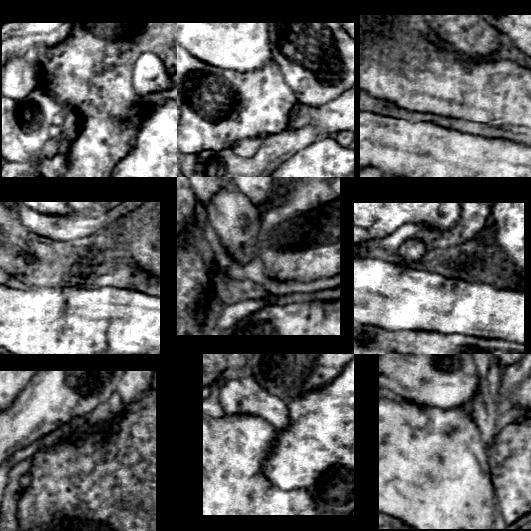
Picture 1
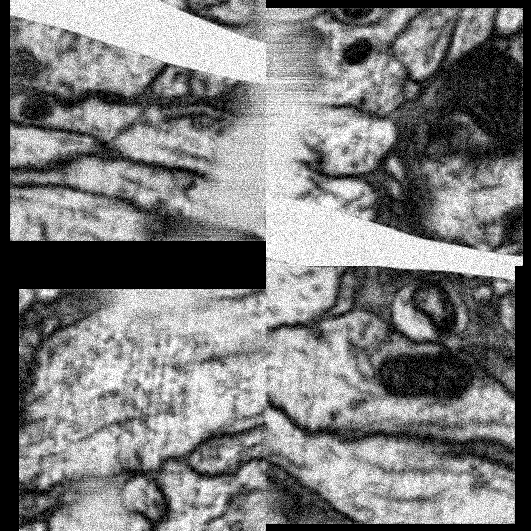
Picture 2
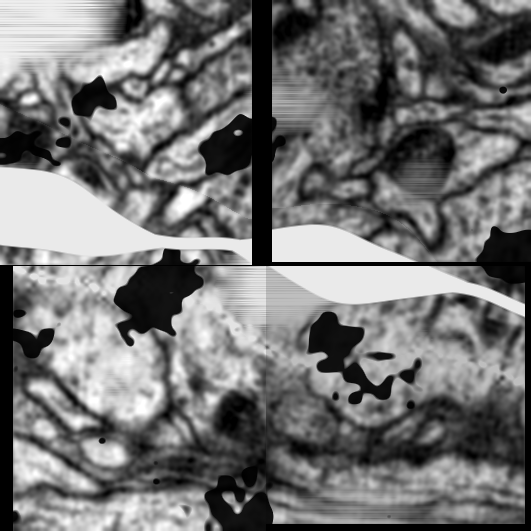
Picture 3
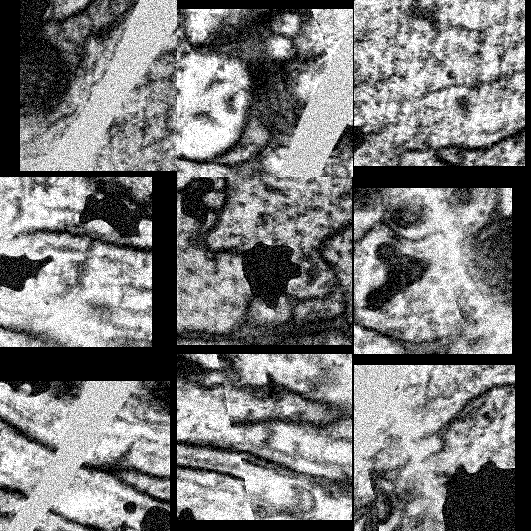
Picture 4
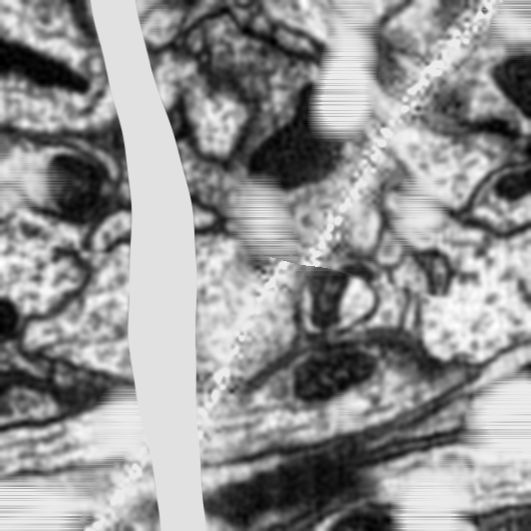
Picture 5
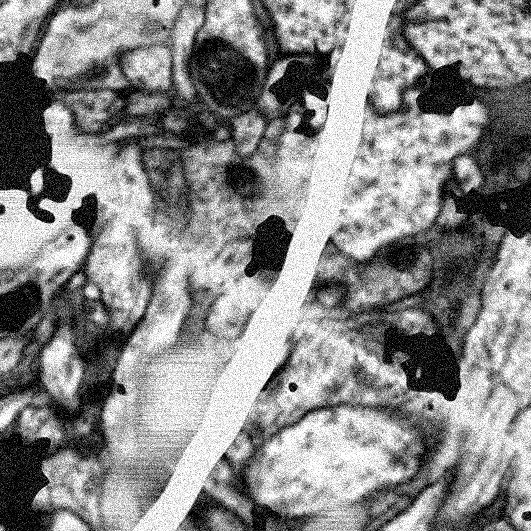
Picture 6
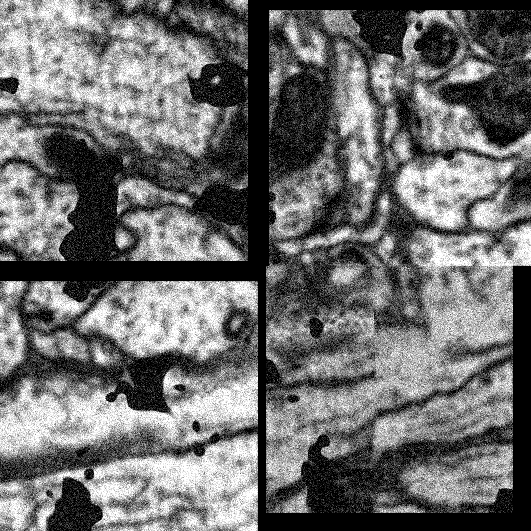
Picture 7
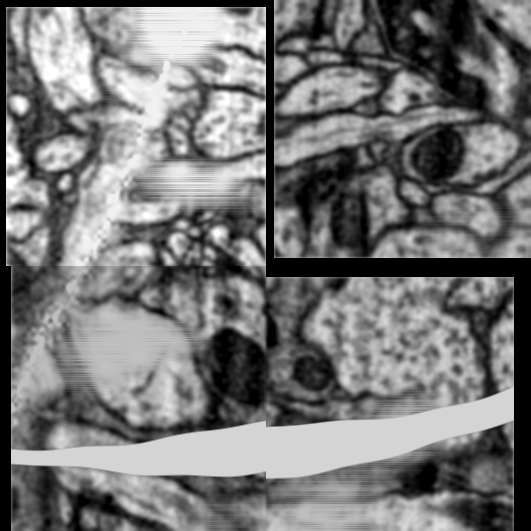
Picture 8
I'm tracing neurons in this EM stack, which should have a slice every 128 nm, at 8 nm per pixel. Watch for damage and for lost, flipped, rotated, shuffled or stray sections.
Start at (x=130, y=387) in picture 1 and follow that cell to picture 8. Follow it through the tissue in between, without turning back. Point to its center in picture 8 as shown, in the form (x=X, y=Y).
(x=351, y=15)

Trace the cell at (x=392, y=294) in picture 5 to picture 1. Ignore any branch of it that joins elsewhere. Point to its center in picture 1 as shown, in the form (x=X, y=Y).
(x=519, y=488)

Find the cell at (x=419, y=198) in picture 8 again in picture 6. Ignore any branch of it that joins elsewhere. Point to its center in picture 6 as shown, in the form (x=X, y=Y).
(x=247, y=131)

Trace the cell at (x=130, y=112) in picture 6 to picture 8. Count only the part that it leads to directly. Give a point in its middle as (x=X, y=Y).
(x=324, y=41)

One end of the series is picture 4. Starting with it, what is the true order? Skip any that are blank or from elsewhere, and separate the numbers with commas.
4, 2, 7, 5, 1, 3, 6, 8

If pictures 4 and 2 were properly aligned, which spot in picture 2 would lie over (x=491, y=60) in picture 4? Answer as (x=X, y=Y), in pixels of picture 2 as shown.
(x=245, y=350)

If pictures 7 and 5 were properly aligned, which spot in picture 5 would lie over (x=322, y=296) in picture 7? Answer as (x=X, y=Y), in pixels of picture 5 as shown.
(x=332, y=340)

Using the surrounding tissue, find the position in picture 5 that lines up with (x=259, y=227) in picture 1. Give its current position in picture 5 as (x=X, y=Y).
(x=75, y=66)

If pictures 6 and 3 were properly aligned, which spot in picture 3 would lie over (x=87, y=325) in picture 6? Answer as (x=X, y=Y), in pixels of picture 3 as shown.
(x=124, y=89)

